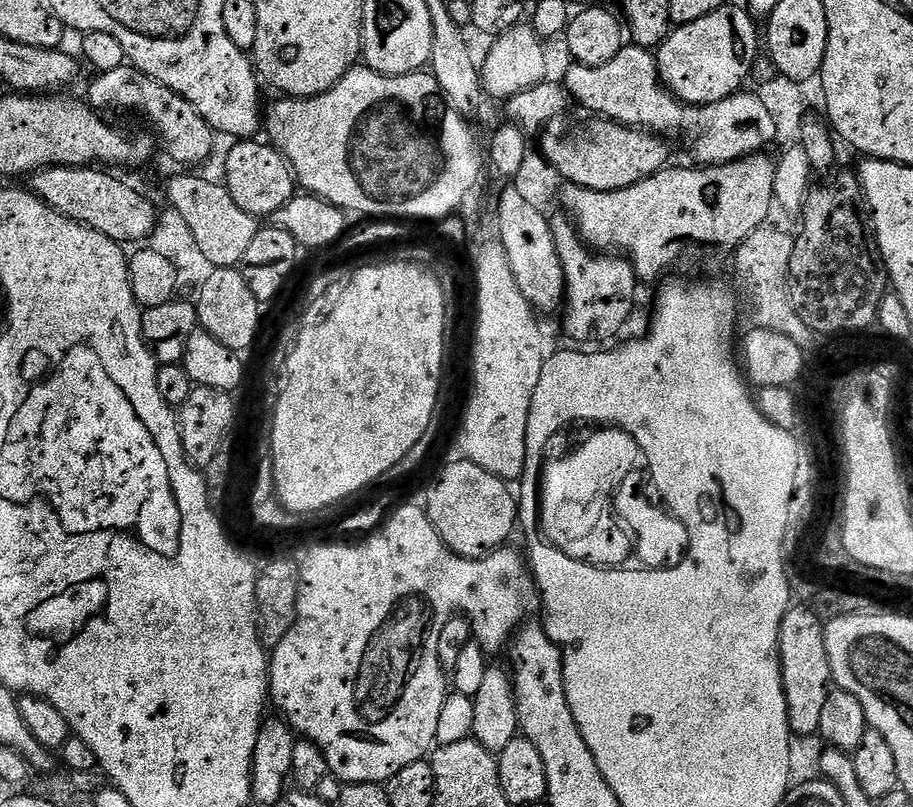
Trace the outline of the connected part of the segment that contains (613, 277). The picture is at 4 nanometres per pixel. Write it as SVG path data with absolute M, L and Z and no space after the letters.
M564 214L552 220L552 233L568 283L562 309L565 334L572 340L588 340L591 336L596 340L608 340L618 335L636 308L638 277L631 259L620 254L601 254L589 248L580 239L576 225Z

